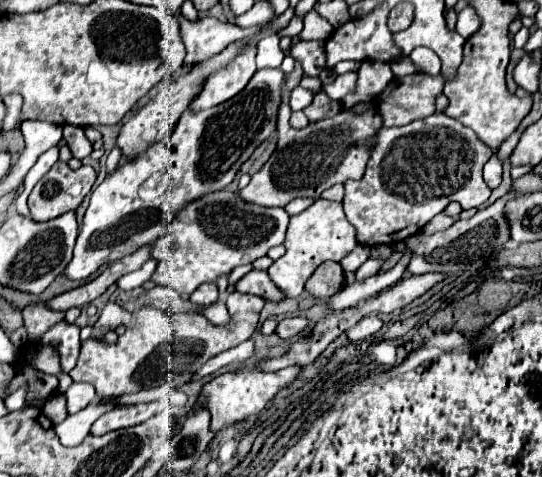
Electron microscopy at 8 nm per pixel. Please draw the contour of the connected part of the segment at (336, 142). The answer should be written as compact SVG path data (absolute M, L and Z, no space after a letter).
M297 61L294 70L285 75L282 100L278 108L278 146L270 160L252 176L250 184L238 192L246 202L284 208L290 200L298 196L318 198L334 184L344 184L346 180L360 180L364 176L370 148L374 144L374 134L378 134L378 110L368 108L360 114L342 110L338 112L338 116L310 122L306 128L294 130L288 124L291 116L288 103L291 91L299 85L303 75L301 64Z

